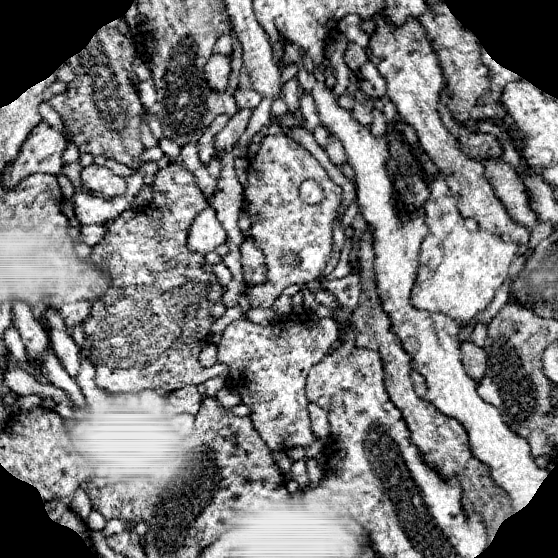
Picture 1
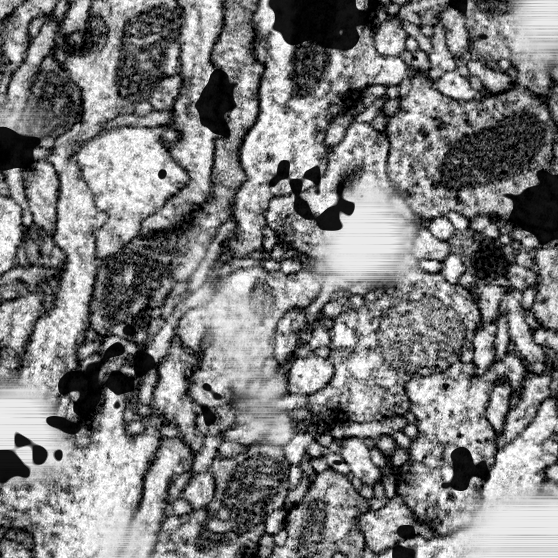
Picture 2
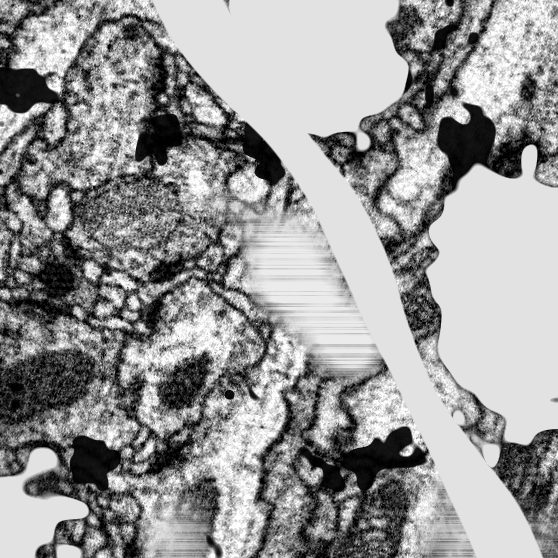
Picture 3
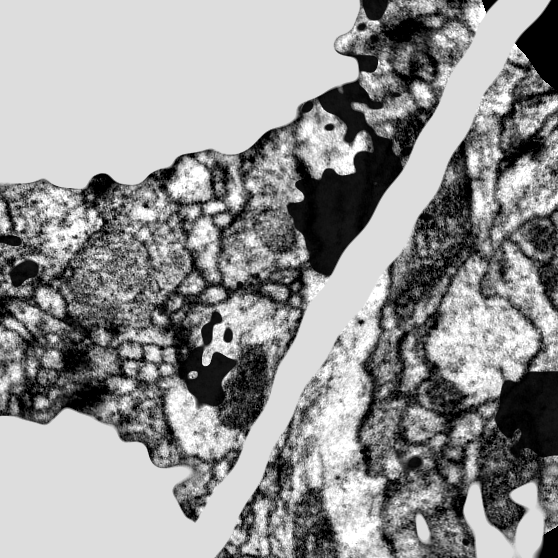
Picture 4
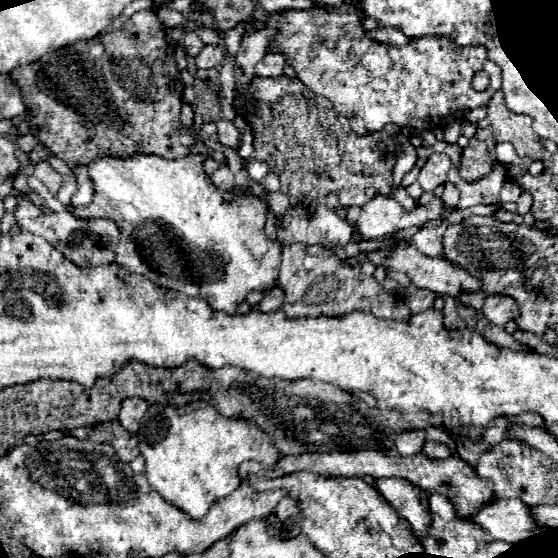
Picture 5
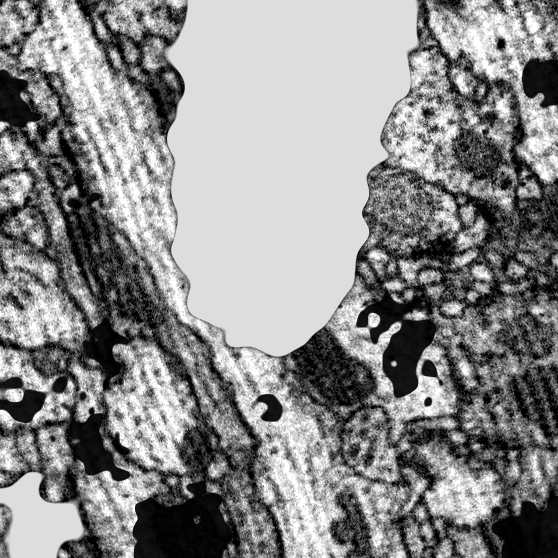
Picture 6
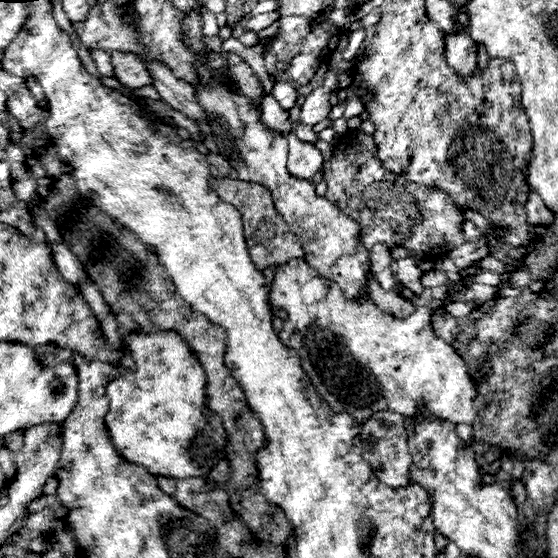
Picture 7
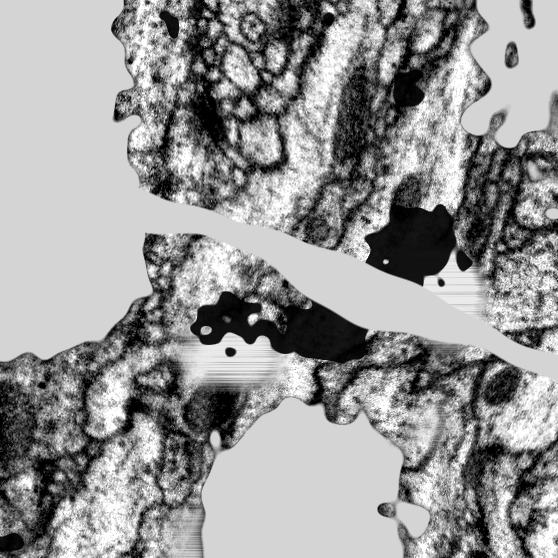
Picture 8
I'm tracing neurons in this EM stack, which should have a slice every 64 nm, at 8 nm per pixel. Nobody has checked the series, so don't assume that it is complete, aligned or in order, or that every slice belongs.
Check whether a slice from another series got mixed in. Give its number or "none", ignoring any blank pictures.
none

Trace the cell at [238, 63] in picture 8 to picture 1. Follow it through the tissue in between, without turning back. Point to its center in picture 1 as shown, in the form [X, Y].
[102, 179]

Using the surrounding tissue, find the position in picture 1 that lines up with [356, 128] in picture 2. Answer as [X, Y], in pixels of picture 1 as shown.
[308, 444]

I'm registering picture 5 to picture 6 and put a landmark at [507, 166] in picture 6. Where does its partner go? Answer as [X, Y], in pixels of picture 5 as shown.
[297, 12]

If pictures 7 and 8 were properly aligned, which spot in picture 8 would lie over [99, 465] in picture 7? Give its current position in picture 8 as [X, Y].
[439, 471]

